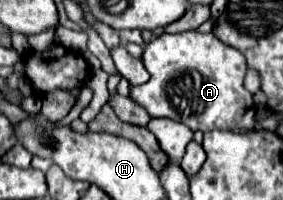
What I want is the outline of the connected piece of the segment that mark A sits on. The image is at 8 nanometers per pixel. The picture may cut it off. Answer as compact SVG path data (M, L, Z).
M196 30L178 32L178 34L162 34L146 44L142 54L144 68L150 74L146 84L130 86L130 98L144 106L152 118L172 118L186 124L192 130L234 130L236 128L254 128L254 102L252 94L244 90L244 74L246 74L246 58L236 48L220 42L212 32L200 34Z

